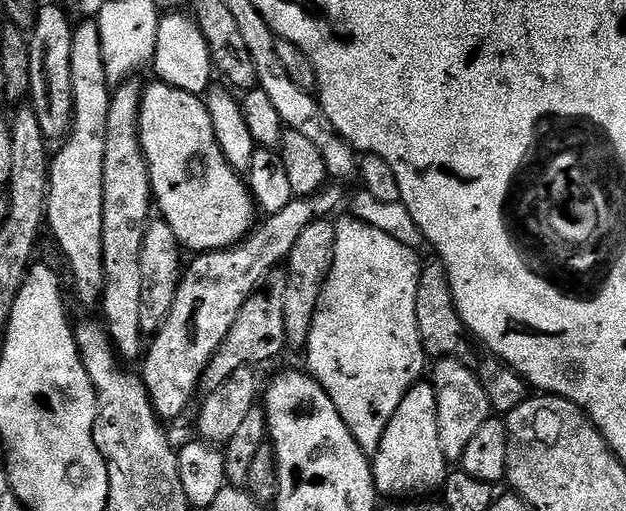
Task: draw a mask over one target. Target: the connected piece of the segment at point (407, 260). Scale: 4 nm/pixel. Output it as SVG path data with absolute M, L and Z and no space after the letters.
M351 215L337 220L335 226L334 263L308 336L306 369L324 388L326 395L330 395L334 407L338 407L338 415L342 415L342 423L346 423L358 447L362 447L371 459L382 443L382 435L386 435L390 419L394 419L394 411L398 411L398 403L402 403L406 391L425 376L426 354L418 331L416 310L422 260L421 254L406 247L406 243L398 243L398 239L386 235L386 231L378 231L378 227L370 227L370 223L362 223Z

